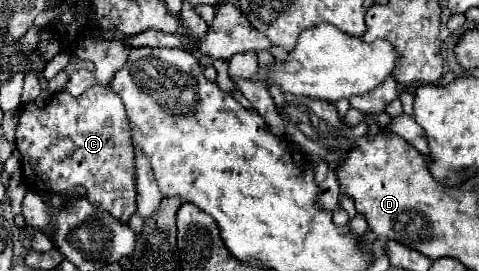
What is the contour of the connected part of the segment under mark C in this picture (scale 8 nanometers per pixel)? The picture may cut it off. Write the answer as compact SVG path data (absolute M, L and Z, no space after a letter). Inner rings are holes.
M90 87L80 97L58 91L48 99L44 109L38 109L34 103L22 105L16 127L16 147L22 155L22 175L28 189L38 193L58 193L64 199L64 207L70 207L78 197L86 197L94 207L102 207L102 211L108 211L120 223L128 225L136 211L134 149L124 105L110 87ZM78 187L84 187L86 195L76 193Z

